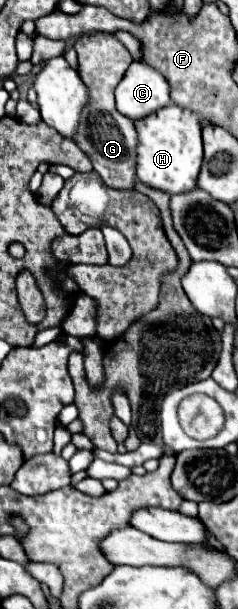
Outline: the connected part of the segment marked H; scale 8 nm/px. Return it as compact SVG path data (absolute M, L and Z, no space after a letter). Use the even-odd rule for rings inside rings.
M168 104L154 116L148 116L136 124L138 130L138 180L150 188L174 194L192 192L202 166L202 138L200 138L200 118L198 114L184 110L176 104Z

